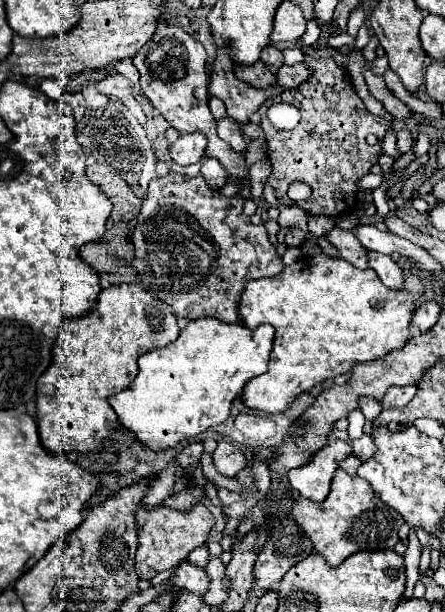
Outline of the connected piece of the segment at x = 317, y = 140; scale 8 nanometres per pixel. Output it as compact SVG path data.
M306 59L306 63L314 71L312 77L308 81L304 81L302 85L298 85L296 89L284 91L278 97L278 101L290 103L290 105L298 107L302 113L302 119L294 129L278 131L276 127L268 125L266 111L272 105L272 101L264 101L262 107L258 109L258 113L262 115L262 129L266 133L268 159L272 163L272 173L268 177L268 185L276 191L278 199L284 201L284 199L288 199L288 195L286 195L288 185L294 181L302 181L312 189L312 195L306 201L298 201L300 209L304 209L312 215L326 215L326 217L334 217L336 213L348 215L348 213L356 211L356 207L358 207L358 181L370 173L370 167L376 165L378 157L382 155L382 139L384 139L384 133L388 129L388 121L372 115L364 107L364 101L356 95L352 83L346 81L342 69L338 69L334 59L324 59L324 61Z

